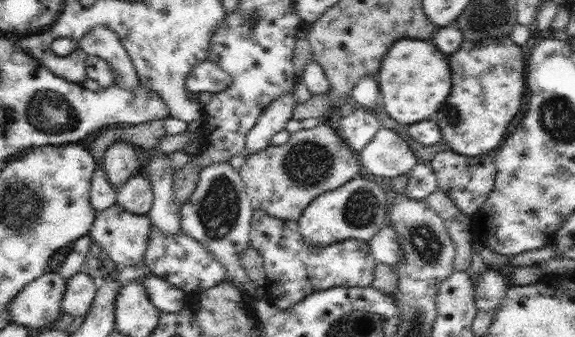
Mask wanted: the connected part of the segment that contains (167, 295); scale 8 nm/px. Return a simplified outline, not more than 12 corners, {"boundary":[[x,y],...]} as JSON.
{"boundary":[[164,277],[141,280],[152,304],[161,312],[179,313],[185,293]]}

